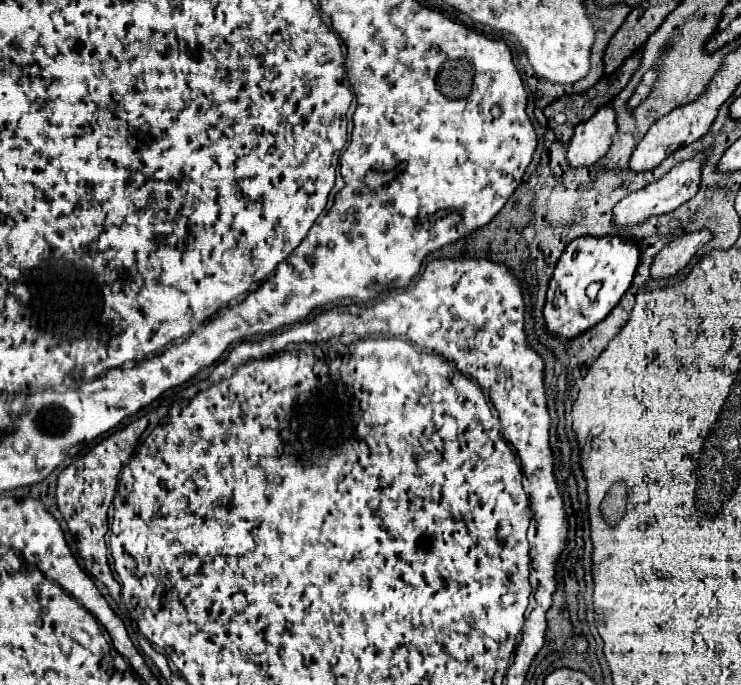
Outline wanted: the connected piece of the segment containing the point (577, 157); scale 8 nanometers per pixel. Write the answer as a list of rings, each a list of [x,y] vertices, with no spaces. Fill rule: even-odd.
[[[604,105],[592,119],[580,123],[574,129],[574,137],[568,145],[568,161],[572,167],[590,167],[612,145],[612,135],[616,135],[616,113],[612,105]]]

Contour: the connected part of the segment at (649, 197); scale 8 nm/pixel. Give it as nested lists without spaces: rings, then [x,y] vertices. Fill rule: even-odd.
[[[698,153],[692,159],[686,159],[682,163],[678,163],[676,167],[672,167],[664,177],[660,177],[656,183],[650,183],[646,187],[642,187],[640,191],[634,191],[630,195],[626,195],[616,207],[614,207],[614,223],[620,227],[626,225],[636,225],[648,217],[654,215],[662,215],[662,213],[670,213],[676,207],[680,207],[682,203],[686,203],[688,199],[692,199],[700,187],[700,175],[702,175],[702,165],[706,161],[706,153]]]

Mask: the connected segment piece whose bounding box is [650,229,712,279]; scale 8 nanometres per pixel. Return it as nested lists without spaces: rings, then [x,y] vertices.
[[[708,229],[694,231],[688,235],[680,235],[680,239],[674,239],[668,243],[654,259],[652,263],[652,277],[654,279],[664,279],[676,275],[680,269],[684,269],[690,259],[696,255],[696,251],[706,245],[712,239],[712,233]]]

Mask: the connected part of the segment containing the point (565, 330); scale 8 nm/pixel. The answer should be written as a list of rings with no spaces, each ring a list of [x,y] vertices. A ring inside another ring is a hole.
[[[582,235],[580,239],[568,243],[554,269],[548,287],[548,297],[544,307],[544,319],[548,331],[554,335],[578,337],[580,333],[600,323],[600,319],[604,319],[604,315],[608,315],[608,311],[612,311],[612,307],[616,307],[616,303],[628,291],[638,265],[640,265],[640,247],[636,239],[624,239],[618,235],[616,237]],[[590,283],[602,285],[596,299],[590,299],[586,295]]]

